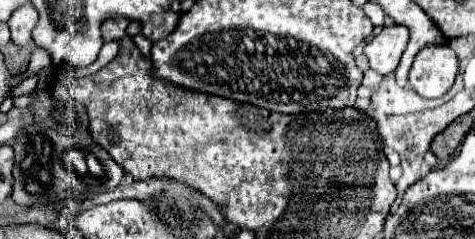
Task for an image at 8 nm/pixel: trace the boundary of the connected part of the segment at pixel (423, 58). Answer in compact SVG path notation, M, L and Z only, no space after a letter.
M427 45L423 47L409 71L409 85L421 97L443 97L455 83L457 57L451 45Z

